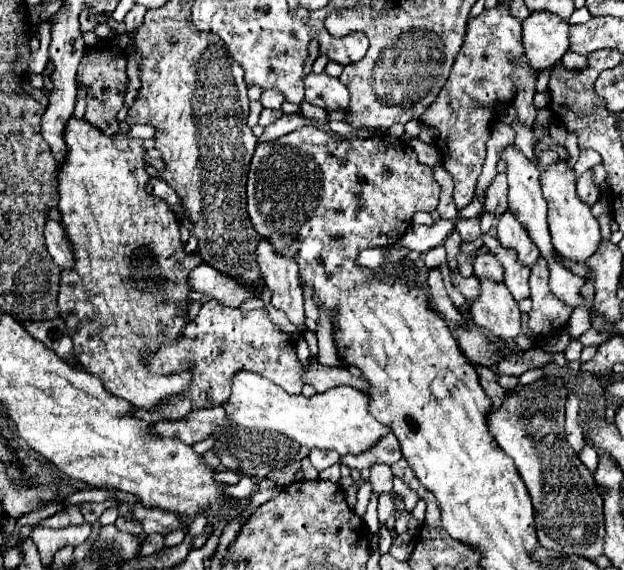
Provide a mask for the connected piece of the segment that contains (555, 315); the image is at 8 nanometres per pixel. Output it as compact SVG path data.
M541 257L531 267L531 301L533 309L529 311L529 329L533 335L555 335L561 329L565 329L567 319L571 315L571 307L565 307L547 285L549 271L545 271L545 263L541 263Z

